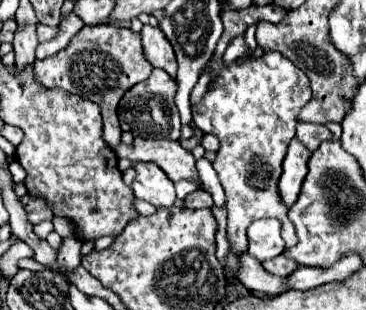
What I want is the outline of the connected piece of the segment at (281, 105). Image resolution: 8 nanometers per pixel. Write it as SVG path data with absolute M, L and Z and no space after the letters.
M276 51L230 67L222 67L220 61L210 61L208 65L212 67L216 85L212 91L206 91L198 107L192 107L192 115L204 133L220 139L218 157L212 165L226 193L230 251L224 269L228 283L234 285L238 281L240 257L248 251L246 229L252 221L258 217L278 217L284 223L284 241L296 239L292 221L286 219L288 207L276 199L276 179L280 177L280 163L288 151L288 143L296 133L296 115L310 99L310 81L294 63Z

